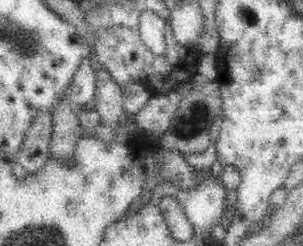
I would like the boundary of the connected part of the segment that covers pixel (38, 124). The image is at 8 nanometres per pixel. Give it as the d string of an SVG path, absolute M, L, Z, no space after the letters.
M43 115L39 120L35 120L35 126L31 128L31 136L27 138L16 160L25 168L27 174L41 172L45 162L49 160L53 132L55 132L55 121L52 116Z

